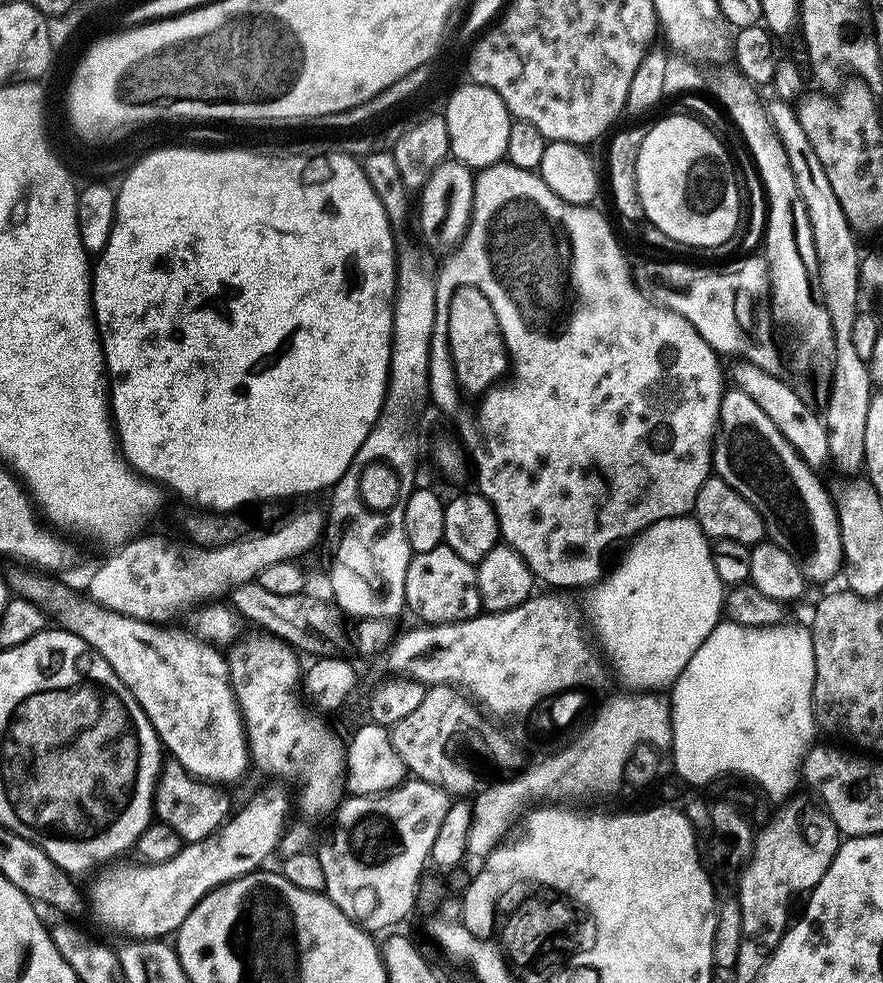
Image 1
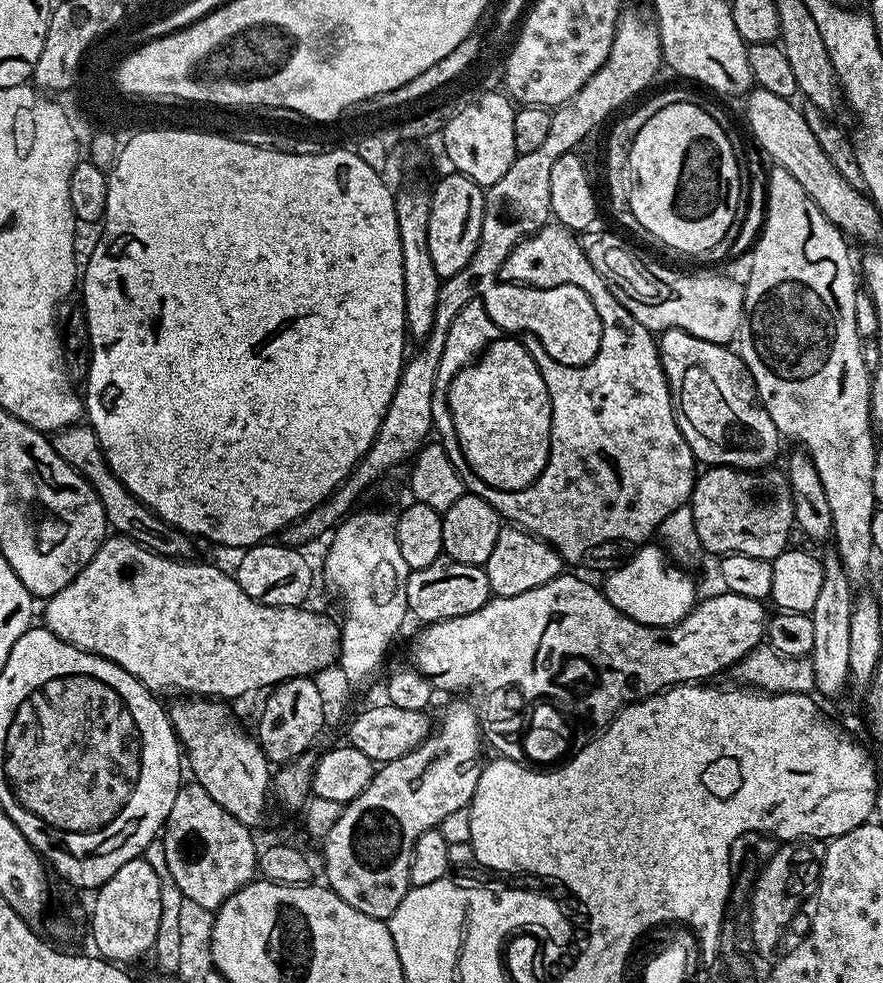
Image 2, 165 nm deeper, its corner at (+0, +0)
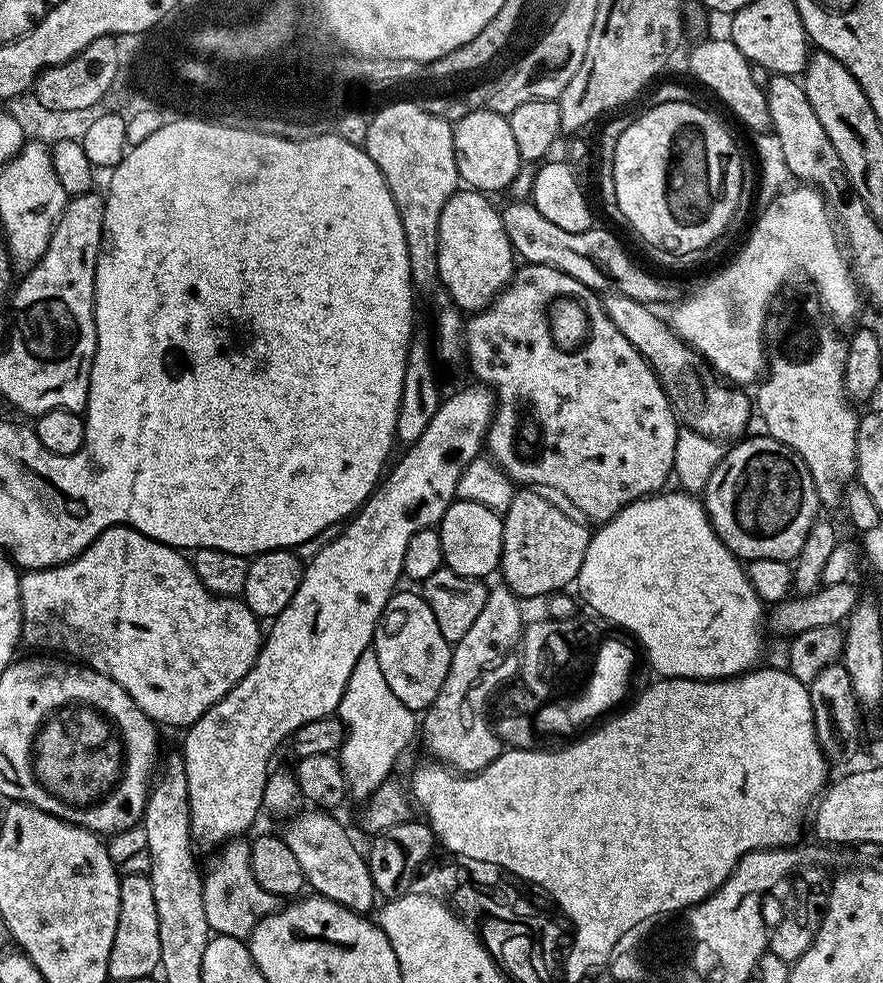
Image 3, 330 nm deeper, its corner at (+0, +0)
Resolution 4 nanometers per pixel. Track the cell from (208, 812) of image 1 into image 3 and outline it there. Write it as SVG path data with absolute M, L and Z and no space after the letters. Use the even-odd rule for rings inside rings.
M247 839L230 840L213 856L216 857L209 862L208 868L206 864L203 873L206 922L215 935L247 941L257 922L281 907L281 897L258 886L258 878L254 878L254 870L250 870L250 844Z

